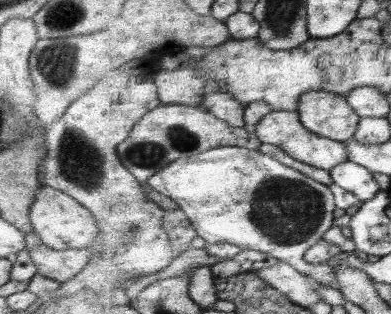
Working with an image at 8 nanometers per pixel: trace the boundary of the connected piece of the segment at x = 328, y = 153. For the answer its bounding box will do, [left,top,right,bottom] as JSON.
[256,111,350,170]

